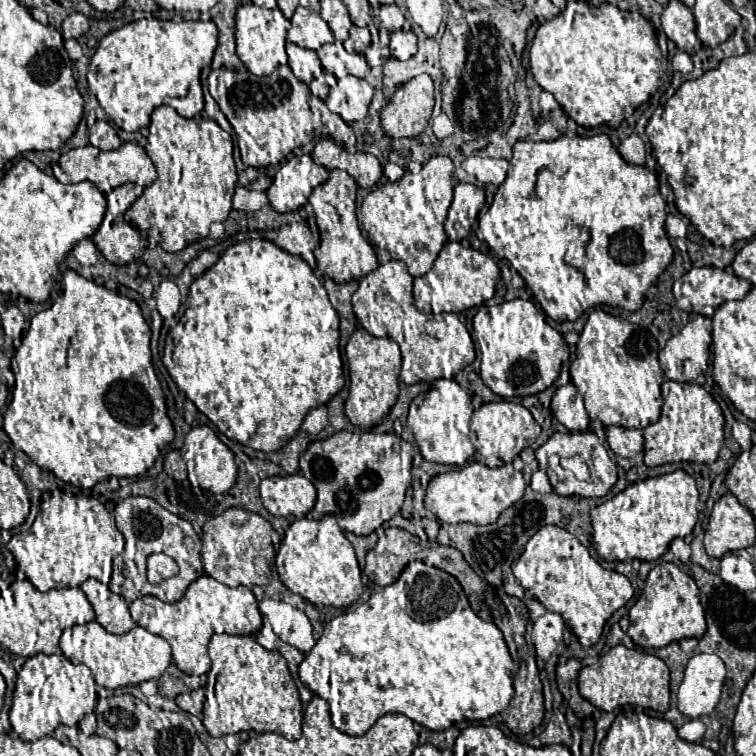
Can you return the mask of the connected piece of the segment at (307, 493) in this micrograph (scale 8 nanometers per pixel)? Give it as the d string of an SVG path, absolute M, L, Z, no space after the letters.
M302 474L272 476L260 482L264 508L272 516L306 516L316 502L316 488Z

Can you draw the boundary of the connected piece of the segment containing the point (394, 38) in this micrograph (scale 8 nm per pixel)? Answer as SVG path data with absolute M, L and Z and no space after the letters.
M404 30L392 32L388 48L390 48L390 52L392 52L394 58L408 60L410 56L416 54L416 34L412 30L410 32L404 32Z

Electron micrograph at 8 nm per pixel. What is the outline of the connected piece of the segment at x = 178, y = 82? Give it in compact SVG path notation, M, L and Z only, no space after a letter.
M136 20L106 34L90 60L88 84L112 122L136 132L150 124L154 108L168 104L180 116L194 118L204 108L200 70L212 62L218 28L212 20Z

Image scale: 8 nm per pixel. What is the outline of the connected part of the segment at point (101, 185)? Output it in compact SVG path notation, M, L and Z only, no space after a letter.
M124 142L118 150L110 150L110 152L104 152L90 144L82 146L82 148L72 148L72 150L64 152L60 159L52 165L52 171L54 177L63 184L76 184L82 180L88 180L104 194L112 192L114 188L118 188L126 182L134 182L138 186L148 186L156 180L156 168L154 168L152 160L144 152L144 148L140 148L134 142Z

